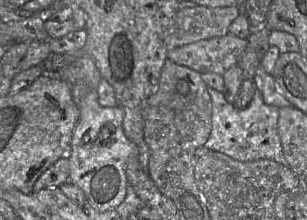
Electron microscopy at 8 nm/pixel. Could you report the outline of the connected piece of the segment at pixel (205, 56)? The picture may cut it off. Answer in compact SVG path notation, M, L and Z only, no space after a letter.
M232 34L200 40L174 48L167 58L178 65L186 66L198 73L223 75L233 65L238 64L247 47L247 39Z

